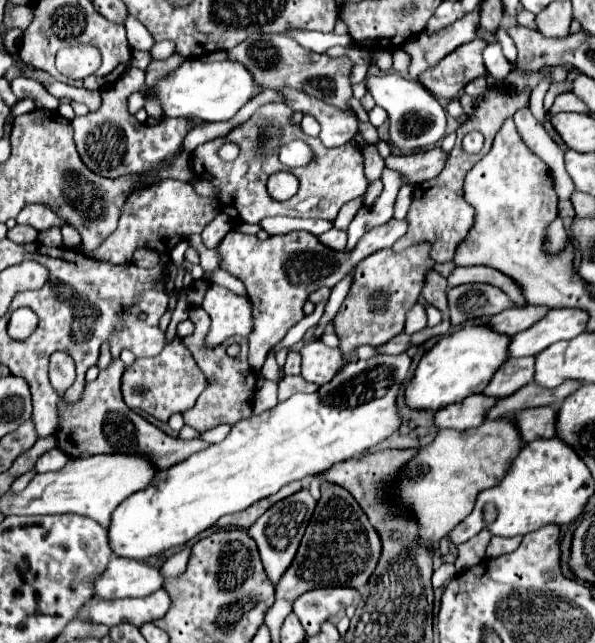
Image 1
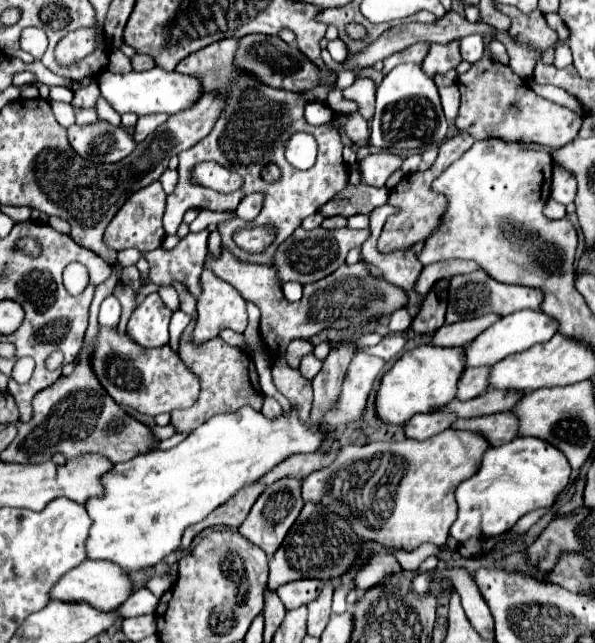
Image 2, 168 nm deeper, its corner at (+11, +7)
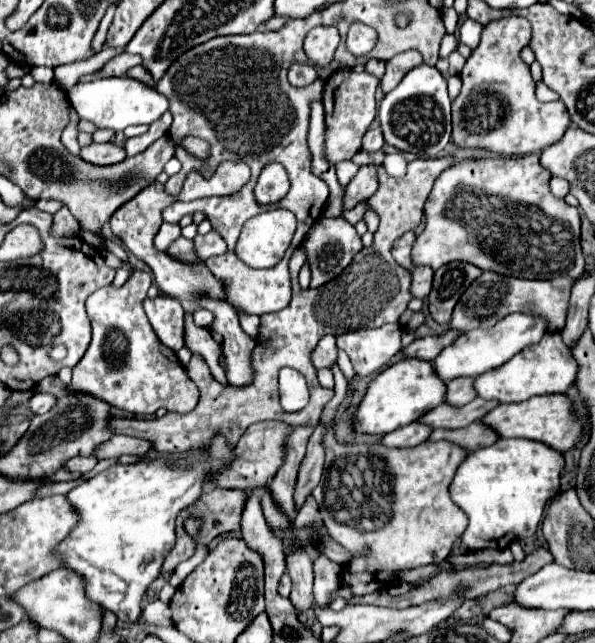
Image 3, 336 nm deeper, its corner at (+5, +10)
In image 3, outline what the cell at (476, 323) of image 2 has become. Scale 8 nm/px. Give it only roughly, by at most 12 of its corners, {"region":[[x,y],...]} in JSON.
{"region":[[458,330],[418,338],[402,354],[406,358],[434,360]]}

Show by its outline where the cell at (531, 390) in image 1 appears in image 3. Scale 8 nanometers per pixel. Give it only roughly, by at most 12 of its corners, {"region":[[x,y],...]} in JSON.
{"region":[[478,398],[462,408],[428,410],[418,422],[436,428],[464,428],[498,404]]}

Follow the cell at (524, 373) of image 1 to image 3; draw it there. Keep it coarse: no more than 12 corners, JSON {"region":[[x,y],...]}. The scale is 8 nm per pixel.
{"region":[[450,380],[446,404],[464,406],[474,398],[474,380]]}

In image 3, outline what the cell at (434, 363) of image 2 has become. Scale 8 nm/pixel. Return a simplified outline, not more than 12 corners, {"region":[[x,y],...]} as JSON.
{"region":[[430,362],[372,378],[354,432],[384,436],[442,404]]}

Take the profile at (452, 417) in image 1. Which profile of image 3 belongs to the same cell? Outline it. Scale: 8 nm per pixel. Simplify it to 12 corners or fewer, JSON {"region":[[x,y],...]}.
{"region":[[412,422],[384,434],[386,448],[410,448],[426,442],[430,428]]}

